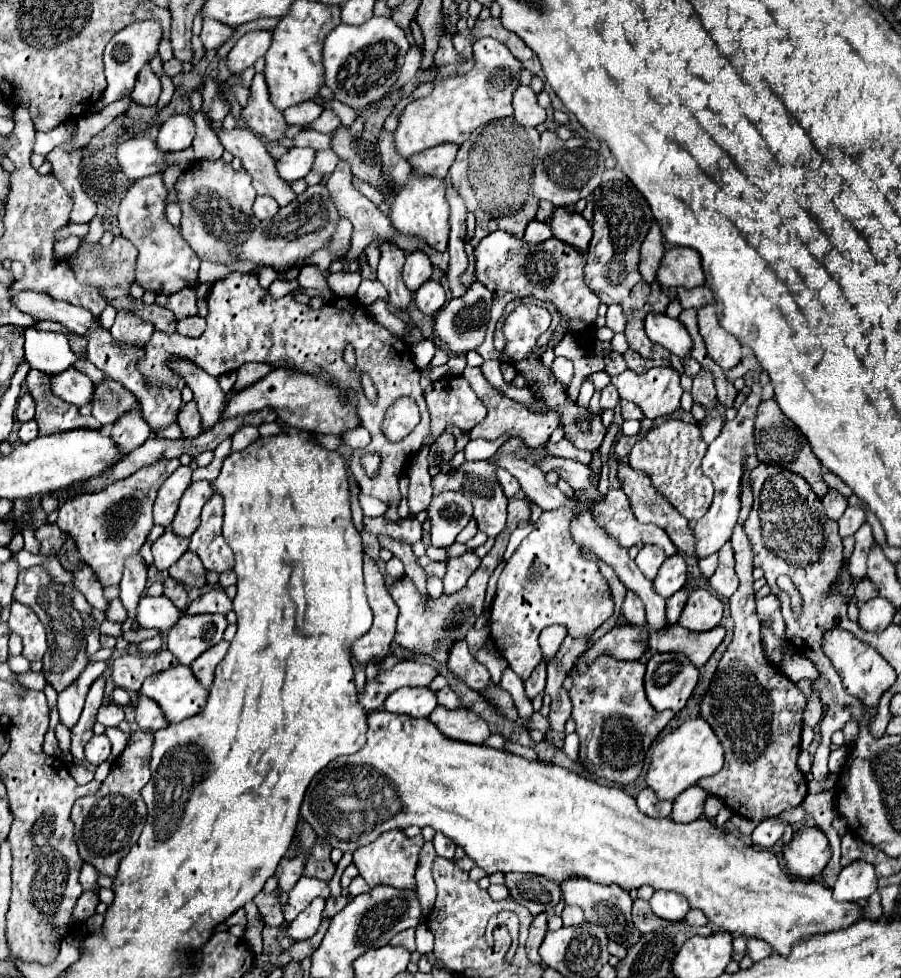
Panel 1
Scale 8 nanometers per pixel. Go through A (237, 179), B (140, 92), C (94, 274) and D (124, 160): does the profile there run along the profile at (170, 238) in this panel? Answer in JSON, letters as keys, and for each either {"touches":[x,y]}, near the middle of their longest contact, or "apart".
{"A":{"touches":[189,244]},"B":"apart","C":{"touches":[136,252]},"D":{"touches":[147,175]}}

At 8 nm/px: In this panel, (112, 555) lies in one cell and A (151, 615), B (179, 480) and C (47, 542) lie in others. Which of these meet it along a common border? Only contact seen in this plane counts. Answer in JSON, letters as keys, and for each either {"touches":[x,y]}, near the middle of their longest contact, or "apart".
{"A":"apart","B":{"touches":[157,492]},"C":{"touches":[61,529]}}

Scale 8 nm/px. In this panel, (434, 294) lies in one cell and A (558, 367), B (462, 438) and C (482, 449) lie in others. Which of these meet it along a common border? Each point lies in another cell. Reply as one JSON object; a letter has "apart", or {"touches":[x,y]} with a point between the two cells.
{"A":"apart","B":"apart","C":"apart"}

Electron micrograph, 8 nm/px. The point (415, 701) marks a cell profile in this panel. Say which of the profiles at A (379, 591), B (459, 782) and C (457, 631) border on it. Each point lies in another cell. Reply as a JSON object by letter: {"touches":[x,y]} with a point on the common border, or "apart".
{"A":"apart","B":{"touches":[403,714]},"C":"apart"}

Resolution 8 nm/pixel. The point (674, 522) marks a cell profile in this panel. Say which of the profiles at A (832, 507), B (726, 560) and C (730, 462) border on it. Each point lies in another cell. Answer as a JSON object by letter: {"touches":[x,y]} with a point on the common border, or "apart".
{"A":"apart","B":"apart","C":{"touches":[693,543]}}

